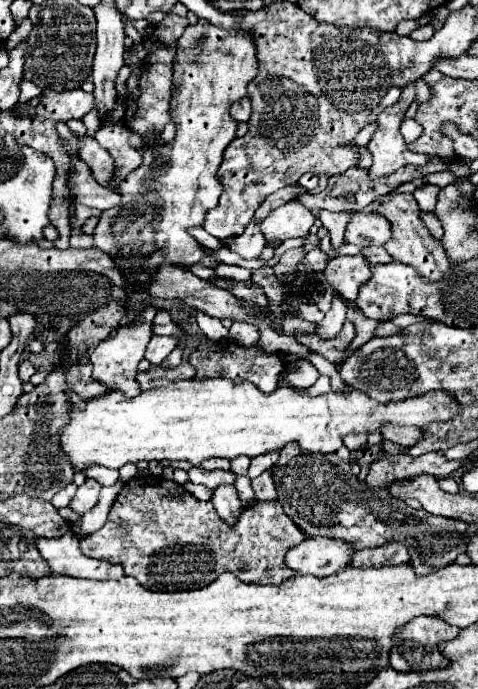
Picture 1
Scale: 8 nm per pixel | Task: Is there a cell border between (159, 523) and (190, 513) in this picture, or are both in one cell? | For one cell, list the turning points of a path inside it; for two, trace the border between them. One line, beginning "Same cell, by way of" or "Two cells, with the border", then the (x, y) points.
Same cell, by way of (174, 512)

